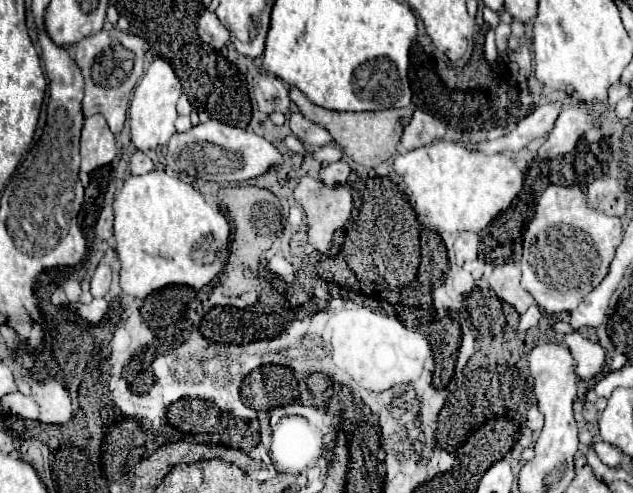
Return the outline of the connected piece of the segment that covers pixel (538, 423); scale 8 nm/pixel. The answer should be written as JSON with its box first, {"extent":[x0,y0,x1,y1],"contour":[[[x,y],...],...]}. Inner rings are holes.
{"extent":[527,405,543,431],"contour":[[[535,405],[527,413],[527,427],[531,431],[541,431],[543,429],[543,417],[541,417],[541,411]]]}

